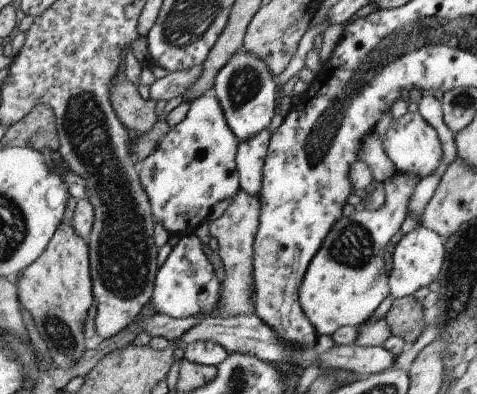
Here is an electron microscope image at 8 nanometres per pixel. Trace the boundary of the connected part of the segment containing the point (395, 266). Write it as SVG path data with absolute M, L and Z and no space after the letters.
M419 224L399 236L391 255L388 257L388 294L393 299L411 296L421 286L436 280L443 260L444 240L432 230Z

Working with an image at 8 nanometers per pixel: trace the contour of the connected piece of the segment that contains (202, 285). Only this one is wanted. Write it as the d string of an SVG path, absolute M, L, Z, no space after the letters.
M194 234L183 235L179 241L171 247L171 250L155 273L151 304L156 313L163 313L173 318L193 316L198 309L201 313L207 313L214 309L218 301L217 277L213 268L201 251L201 243Z

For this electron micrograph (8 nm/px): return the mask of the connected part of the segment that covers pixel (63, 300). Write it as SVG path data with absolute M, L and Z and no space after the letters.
M63 221L44 251L22 271L23 275L17 282L18 302L33 318L33 324L53 360L52 367L69 370L86 350L84 322L87 309L94 302L86 241L73 232L69 223Z

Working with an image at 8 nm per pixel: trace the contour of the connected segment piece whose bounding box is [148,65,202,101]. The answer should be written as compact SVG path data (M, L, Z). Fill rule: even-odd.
M193 65L178 71L169 71L160 79L155 79L149 87L148 99L169 100L183 96L184 92L199 78L202 66Z

